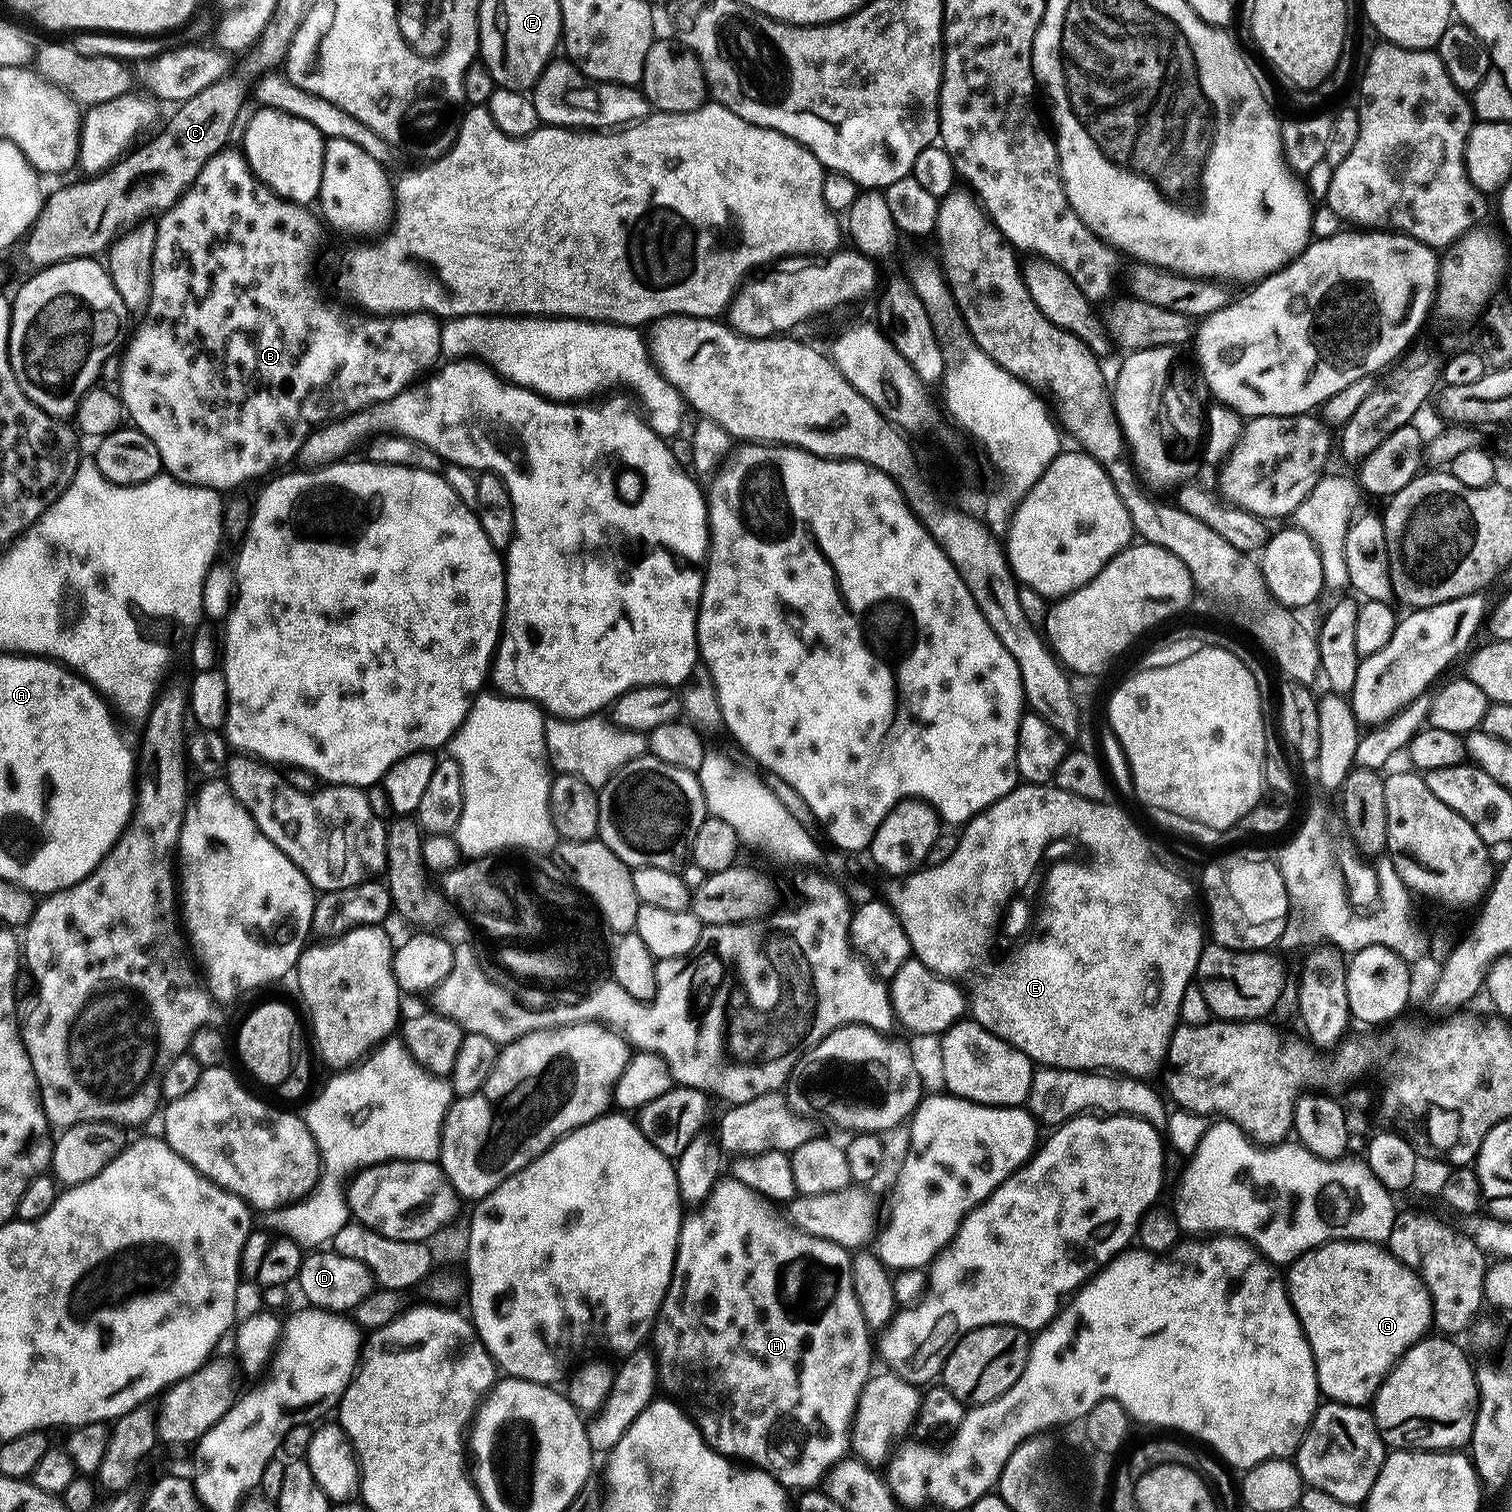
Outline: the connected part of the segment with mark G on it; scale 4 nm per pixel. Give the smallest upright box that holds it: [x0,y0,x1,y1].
[1286,1240,1433,1406]

